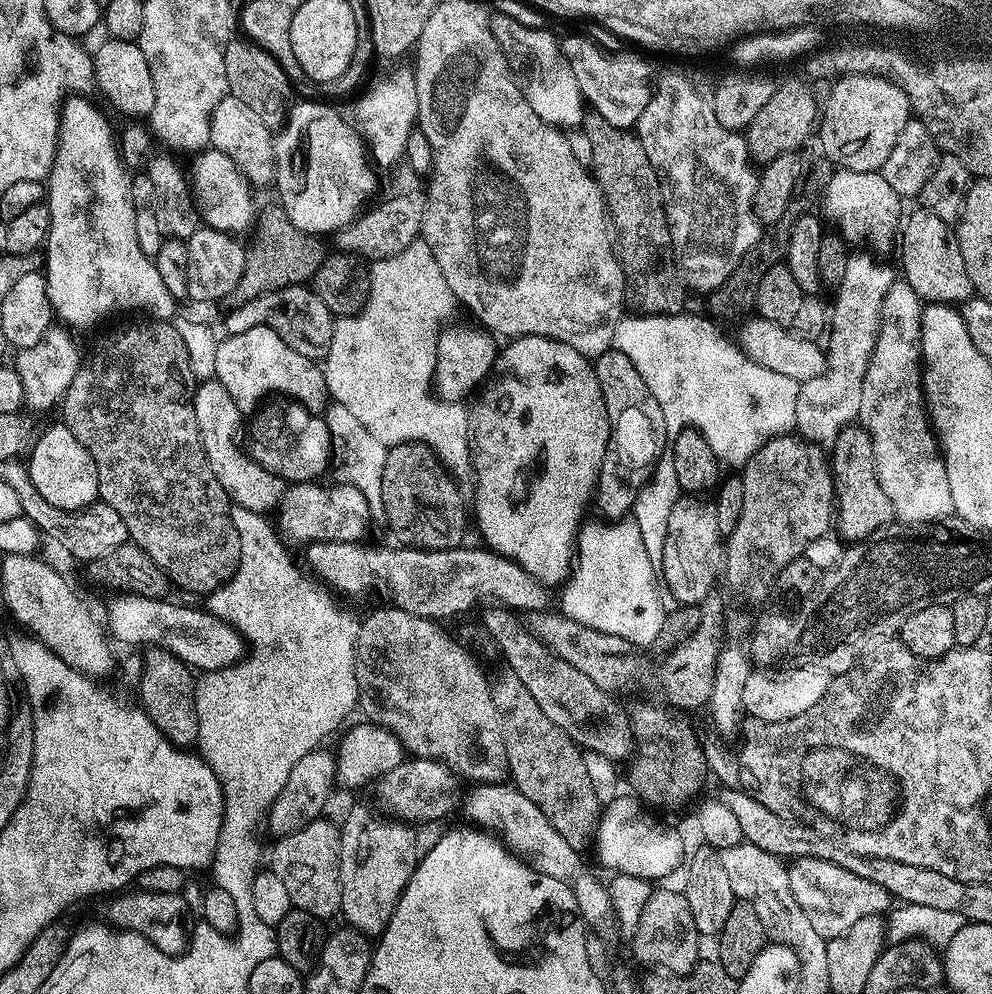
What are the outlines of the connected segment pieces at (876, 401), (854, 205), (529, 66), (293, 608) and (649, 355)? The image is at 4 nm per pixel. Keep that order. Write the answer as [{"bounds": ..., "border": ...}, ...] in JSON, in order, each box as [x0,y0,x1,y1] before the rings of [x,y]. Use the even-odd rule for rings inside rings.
[{"bounds":[859,282,953,526],"border":[[[894,282],[884,299],[880,311],[880,333],[866,366],[866,378],[862,382],[862,402],[860,403],[859,423],[870,434],[874,442],[871,463],[876,463],[875,483],[890,498],[893,513],[908,520],[912,526],[927,526],[944,522],[953,515],[950,498],[950,478],[946,478],[944,457],[928,419],[924,393],[922,391],[922,361],[920,358],[920,313],[922,301],[909,284]]]},{"bounds":[822,170,901,241],"border":[[[836,170],[826,180],[822,188],[824,196],[823,215],[837,224],[845,241],[860,240],[863,236],[878,236],[896,220],[900,212],[901,197],[890,190],[890,182],[880,172],[855,172],[854,170]]]},{"bounds":[488,12,586,130],"border":[[[500,12],[488,21],[490,30],[502,46],[502,54],[508,63],[508,71],[516,78],[521,94],[530,102],[530,110],[542,118],[551,128],[576,130],[584,123],[586,105],[580,93],[574,72],[560,53],[560,40],[552,37],[544,28],[531,28],[520,20]]]},{"bounds":[196,507,360,806],"border":[[[233,507],[232,521],[234,522],[234,530],[238,530],[238,538],[240,539],[240,561],[234,570],[234,574],[221,588],[207,593],[208,604],[206,603],[206,608],[207,611],[215,614],[219,620],[226,622],[234,630],[240,632],[247,652],[244,659],[239,664],[235,664],[233,668],[223,668],[217,672],[205,672],[196,680],[196,717],[198,718],[196,744],[198,745],[199,755],[204,757],[204,760],[210,766],[210,770],[214,770],[216,776],[217,774],[222,774],[222,778],[224,776],[250,776],[250,790],[260,786],[260,792],[264,792],[262,803],[265,806],[271,806],[274,798],[278,798],[278,794],[282,794],[282,788],[286,786],[286,782],[290,782],[290,774],[293,773],[294,766],[298,766],[301,758],[306,758],[306,754],[310,754],[316,748],[321,747],[325,743],[324,739],[352,711],[354,713],[357,711],[360,702],[358,698],[358,678],[356,677],[356,646],[358,643],[356,635],[360,629],[360,620],[357,617],[352,617],[348,612],[343,612],[331,600],[333,597],[315,579],[309,578],[303,571],[300,573],[292,565],[292,560],[288,557],[287,550],[284,549],[285,541],[278,531],[277,525],[273,521],[271,524],[267,520],[268,518],[267,515],[252,512],[248,508]]]},{"bounds":[612,314,801,470],"border":[[[625,314],[621,316],[618,326],[614,330],[614,338],[612,339],[612,348],[627,358],[629,364],[634,366],[634,370],[638,370],[638,374],[642,374],[642,378],[646,382],[646,386],[650,386],[650,394],[654,394],[654,398],[658,402],[658,406],[662,406],[662,414],[664,421],[668,427],[669,433],[679,434],[689,426],[695,426],[699,431],[703,432],[708,444],[714,450],[717,461],[721,465],[729,464],[732,470],[743,469],[748,459],[752,457],[766,443],[776,436],[789,435],[796,427],[796,415],[798,414],[798,394],[800,393],[801,381],[794,378],[786,378],[786,374],[778,374],[774,370],[766,370],[766,366],[758,366],[758,362],[754,362],[745,352],[740,351],[735,343],[732,344],[722,337],[716,336],[716,328],[711,324],[711,319],[703,320],[700,316],[688,316],[689,314],[677,314],[674,316],[646,316],[643,314]]]}]

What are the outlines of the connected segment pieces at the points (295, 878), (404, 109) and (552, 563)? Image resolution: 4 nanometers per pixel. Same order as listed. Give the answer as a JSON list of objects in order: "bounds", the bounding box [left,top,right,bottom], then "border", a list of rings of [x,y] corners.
[{"bounds":[270,818,340,921],"border":[[[317,818],[302,826],[297,832],[279,837],[272,848],[270,870],[282,878],[290,893],[293,908],[300,908],[317,921],[328,920],[340,912],[340,829],[334,823]]]},{"bounds":[354,67,418,168],"border":[[[411,67],[396,68],[370,84],[363,89],[364,97],[356,104],[354,128],[366,141],[371,159],[377,165],[380,163],[384,168],[392,168],[399,160],[401,163],[405,159],[406,142],[418,124],[416,73]]]},{"bounds":[486,336,612,586],"border":[[[517,336],[505,344],[508,345],[499,349],[494,371],[486,384],[492,392],[492,541],[488,546],[504,559],[522,566],[522,570],[526,570],[526,574],[530,574],[538,582],[560,586],[571,577],[574,569],[574,561],[578,555],[578,533],[585,519],[584,507],[591,505],[594,500],[596,480],[600,477],[604,455],[608,452],[608,442],[612,438],[612,422],[608,418],[606,402],[598,386],[593,361],[578,354],[574,346],[566,346],[566,342],[558,342],[545,336]]]}]

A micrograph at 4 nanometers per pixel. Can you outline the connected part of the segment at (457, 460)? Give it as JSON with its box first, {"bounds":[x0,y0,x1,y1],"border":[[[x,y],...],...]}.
{"bounds":[322,238,473,481],"border":[[[422,238],[415,240],[413,244],[406,246],[406,250],[402,250],[385,260],[375,261],[368,268],[368,294],[364,300],[363,307],[355,315],[341,315],[336,320],[336,329],[332,335],[328,353],[324,355],[322,367],[324,369],[324,384],[328,387],[329,397],[335,403],[346,406],[346,410],[350,410],[350,414],[354,414],[354,418],[358,418],[358,422],[362,422],[362,426],[366,426],[366,430],[370,430],[370,434],[374,434],[374,438],[378,438],[378,442],[389,446],[393,444],[424,444],[435,452],[436,459],[441,465],[445,464],[453,472],[451,475],[457,481],[459,481],[458,479],[471,481],[473,475],[472,451],[468,445],[469,409],[467,407],[463,408],[465,405],[455,400],[441,400],[434,391],[436,347],[440,341],[442,329],[445,327],[445,325],[443,326],[444,319],[457,306],[458,301],[452,295],[450,286],[446,286],[446,278],[442,278],[442,270],[438,270],[438,262],[434,262],[434,254],[430,254],[430,246],[426,246],[426,242]]]}

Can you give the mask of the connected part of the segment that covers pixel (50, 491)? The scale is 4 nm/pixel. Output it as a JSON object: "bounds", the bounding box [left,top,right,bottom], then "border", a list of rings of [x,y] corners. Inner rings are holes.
{"bounds":[26,422,98,512],"border":[[[56,422],[53,428],[48,428],[40,437],[35,437],[30,451],[27,453],[26,467],[30,474],[30,482],[34,482],[34,490],[50,502],[50,506],[58,506],[58,510],[78,512],[81,508],[89,508],[98,500],[98,470],[94,466],[94,458],[70,434],[68,427],[62,422]]]}

